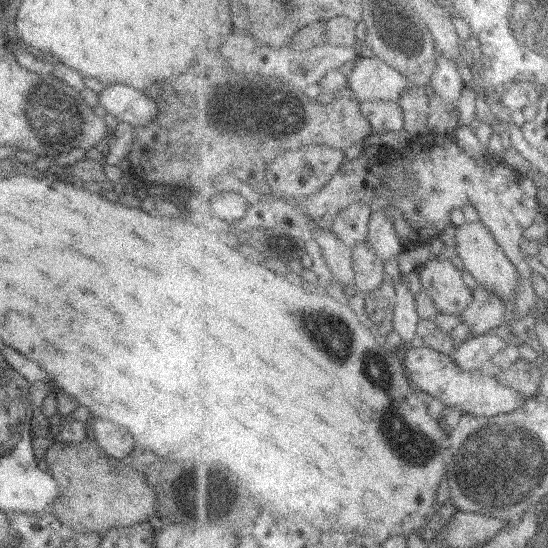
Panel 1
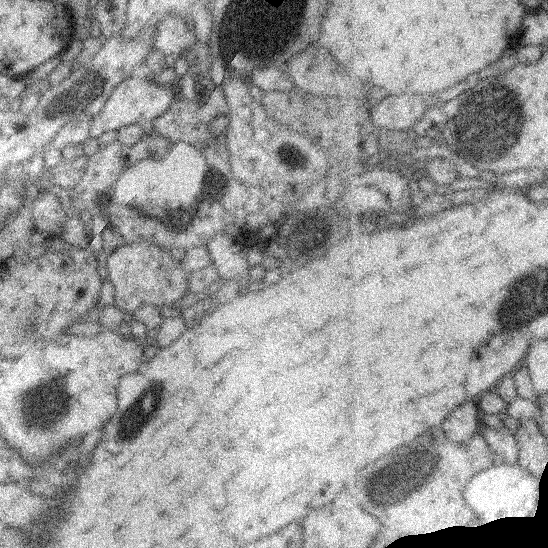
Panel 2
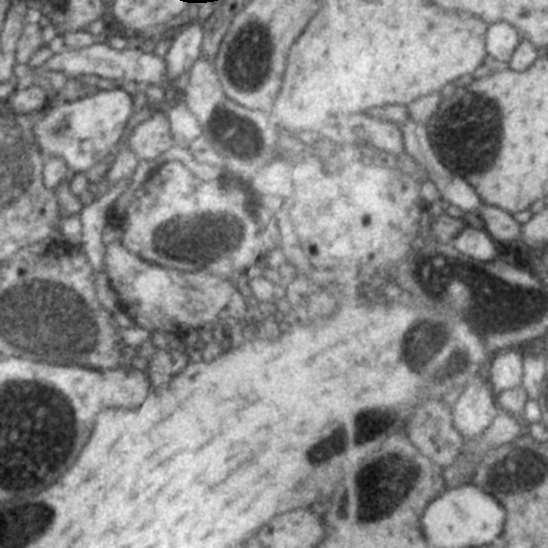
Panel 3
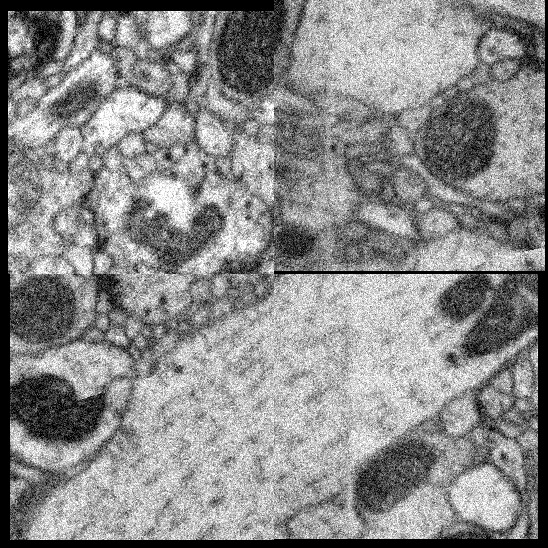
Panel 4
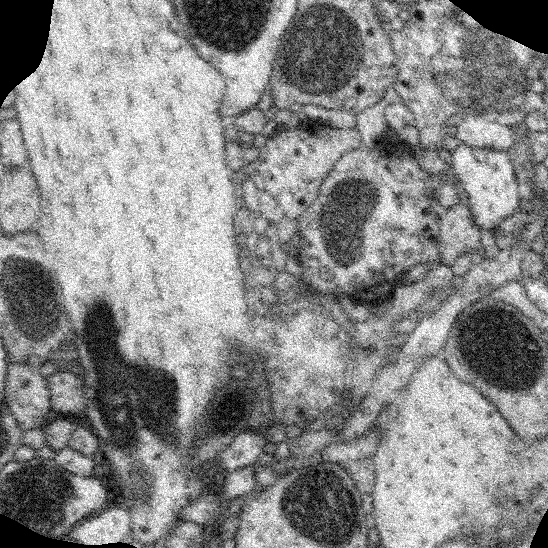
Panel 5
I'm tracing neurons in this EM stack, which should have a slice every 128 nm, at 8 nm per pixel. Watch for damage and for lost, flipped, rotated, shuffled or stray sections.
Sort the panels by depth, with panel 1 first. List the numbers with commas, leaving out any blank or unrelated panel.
1, 2, 4, 5, 3

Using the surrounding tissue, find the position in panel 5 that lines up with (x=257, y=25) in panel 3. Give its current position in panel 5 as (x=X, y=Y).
(x=520, y=362)

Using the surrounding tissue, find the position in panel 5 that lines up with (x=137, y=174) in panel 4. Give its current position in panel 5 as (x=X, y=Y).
(x=429, y=195)

